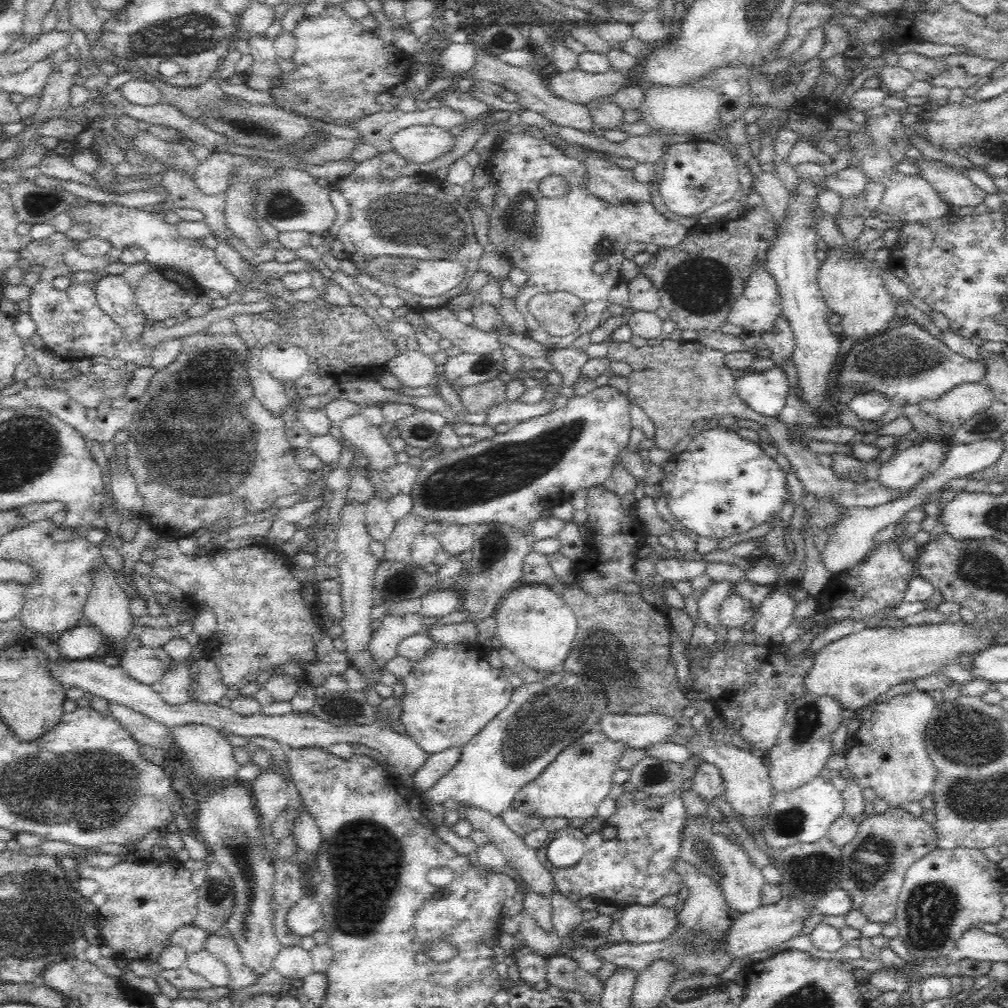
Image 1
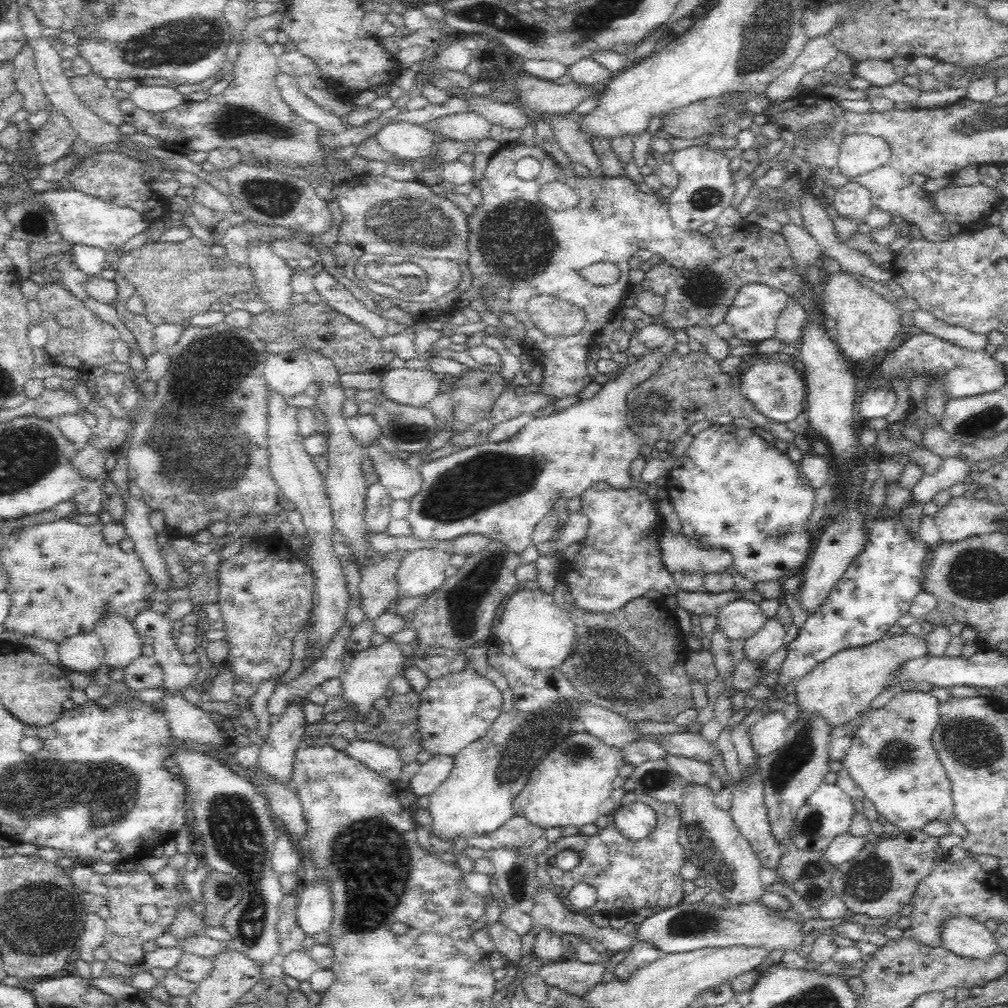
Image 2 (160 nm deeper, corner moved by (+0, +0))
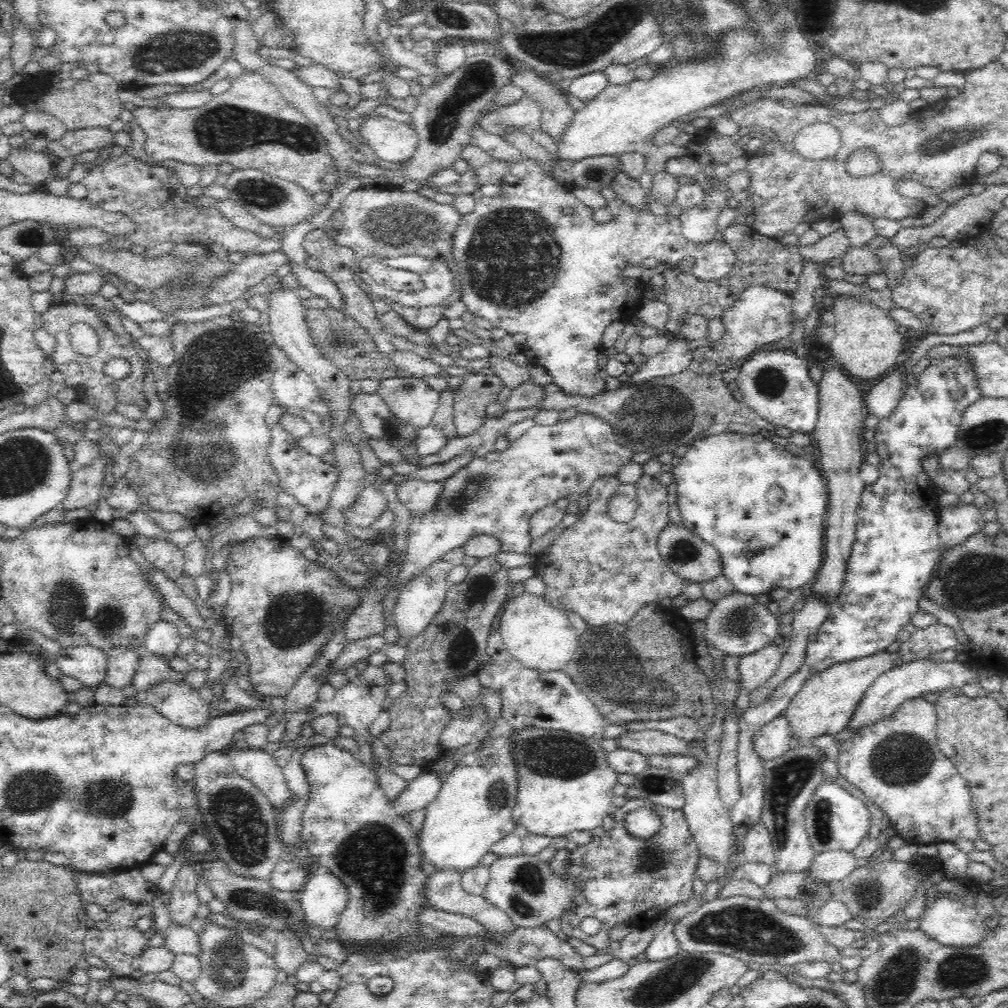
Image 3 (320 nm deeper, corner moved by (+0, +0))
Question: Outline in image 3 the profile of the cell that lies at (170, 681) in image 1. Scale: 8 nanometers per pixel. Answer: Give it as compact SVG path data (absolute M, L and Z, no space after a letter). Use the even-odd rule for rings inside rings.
M158 620L144 637L142 653L167 659L176 658L176 650L178 650L181 641L176 624Z

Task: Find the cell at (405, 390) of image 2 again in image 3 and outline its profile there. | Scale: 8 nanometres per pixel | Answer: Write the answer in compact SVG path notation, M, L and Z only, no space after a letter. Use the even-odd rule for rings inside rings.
M410 374L384 377L377 393L388 403L397 420L410 422L419 431L430 427L440 398L440 393L428 386L424 377Z

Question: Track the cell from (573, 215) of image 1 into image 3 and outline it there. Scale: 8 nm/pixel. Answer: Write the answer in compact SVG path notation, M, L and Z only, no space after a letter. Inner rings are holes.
M470 144L462 148L460 157L468 162L470 169L474 171L474 175L478 180L476 183L477 189L472 194L475 199L474 211L471 214L466 214L466 216L461 216L459 226L453 238L454 242L452 242L454 261L456 261L456 266L459 268L459 279L462 284L461 300L467 306L467 310L472 312L474 316L486 318L494 328L501 328L512 335L515 333L526 334L526 341L522 345L522 352L529 354L533 362L544 366L548 374L552 376L554 386L557 386L568 396L582 395L591 397L605 391L605 380L598 375L597 363L598 355L603 350L601 344L602 334L612 321L620 321L625 312L637 307L643 299L641 284L636 280L632 280L632 278L626 278L623 274L630 266L641 266L645 258L656 258L658 262L661 262L661 265L670 265L676 268L676 264L680 264L682 260L690 258L690 260L694 260L692 275L698 280L710 281L720 280L721 277L726 276L732 270L731 268L735 263L735 251L726 242L712 239L708 242L694 243L686 239L681 233L680 220L676 216L672 216L672 214L654 214L654 212L650 212L649 208L630 205L618 194L612 200L606 202L608 210L612 213L612 218L608 222L597 223L593 219L592 210L582 200L576 198L576 194L573 192L574 186L562 184L562 182L558 182L553 176L549 176L534 158L524 156L524 160L520 160L520 162L497 160L495 157L488 155L488 152ZM483 185L498 185L500 192L496 196L485 196L480 189ZM566 207L572 210L572 214L563 212L563 208Z

